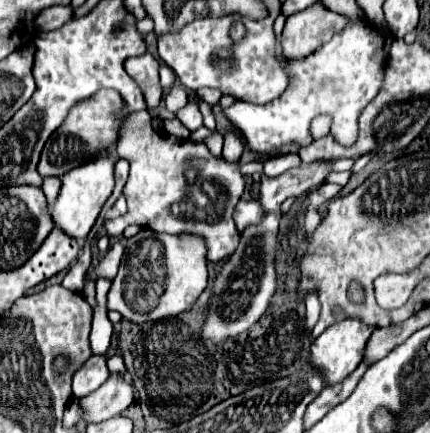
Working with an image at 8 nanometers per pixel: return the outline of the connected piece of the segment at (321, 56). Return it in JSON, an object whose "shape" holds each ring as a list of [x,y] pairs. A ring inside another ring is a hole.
{"shape":[[[352,21],[344,31],[334,35],[330,43],[306,59],[284,59],[282,53],[278,53],[282,67],[292,77],[292,81],[276,101],[270,101],[268,105],[236,101],[232,107],[224,109],[224,113],[244,135],[252,151],[268,153],[286,143],[300,143],[302,147],[310,145],[310,121],[322,113],[332,117],[330,133],[336,137],[336,141],[342,145],[352,145],[358,135],[356,119],[360,117],[360,111],[378,95],[382,87],[392,41],[394,39],[388,31],[376,31],[364,21]],[[378,35],[384,39],[382,47],[378,45]]]}

